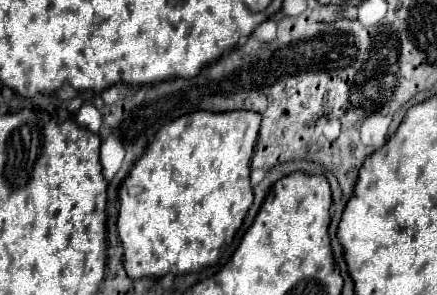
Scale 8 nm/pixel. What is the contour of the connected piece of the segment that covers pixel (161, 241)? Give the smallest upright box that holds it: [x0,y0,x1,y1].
[117,111,261,279]

